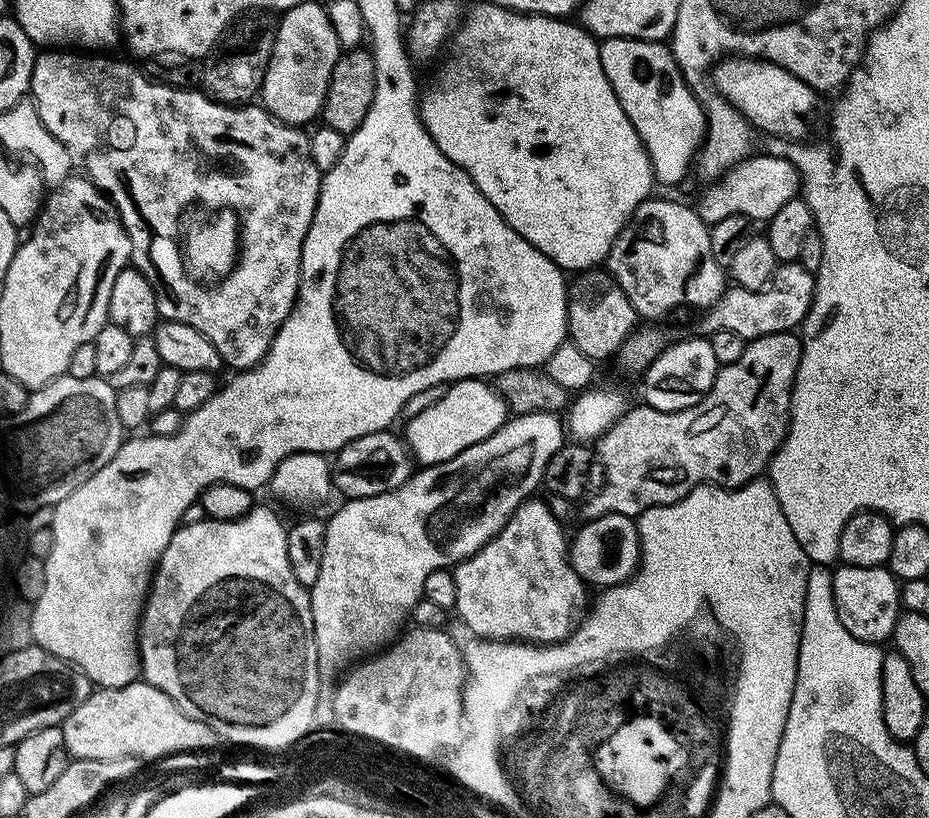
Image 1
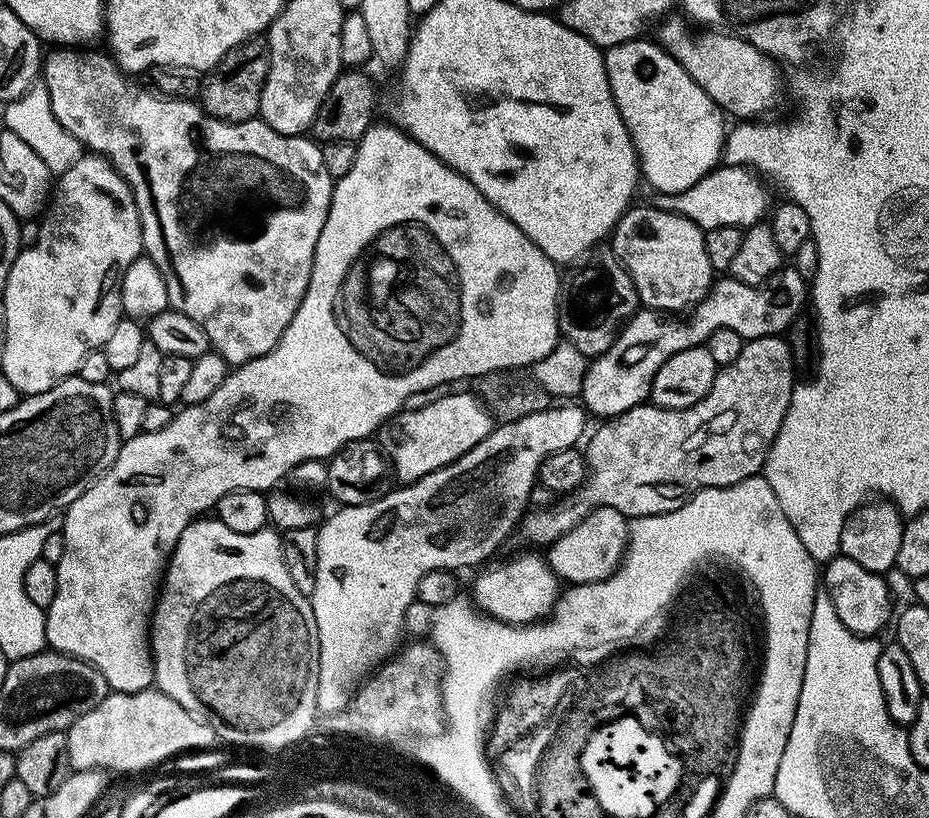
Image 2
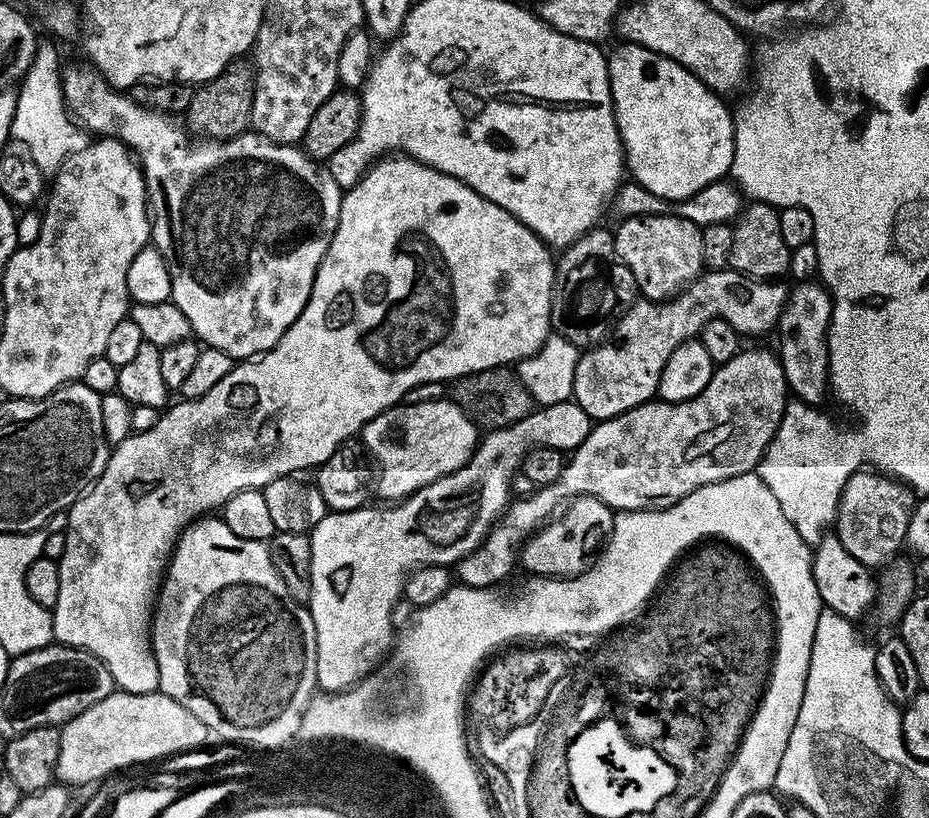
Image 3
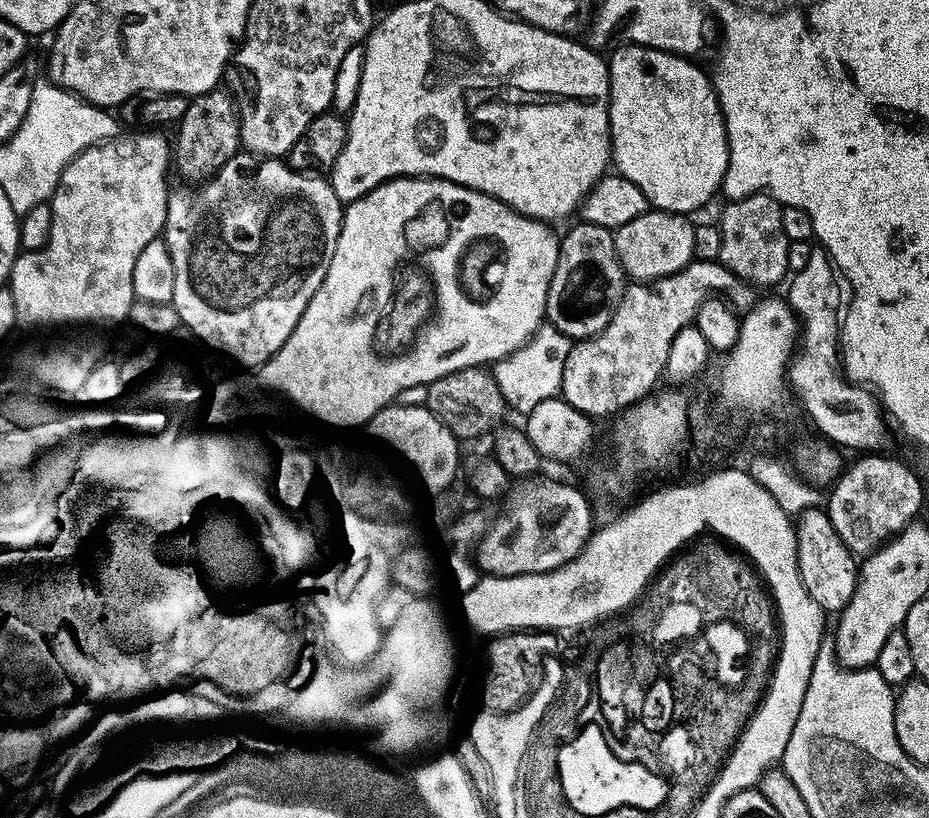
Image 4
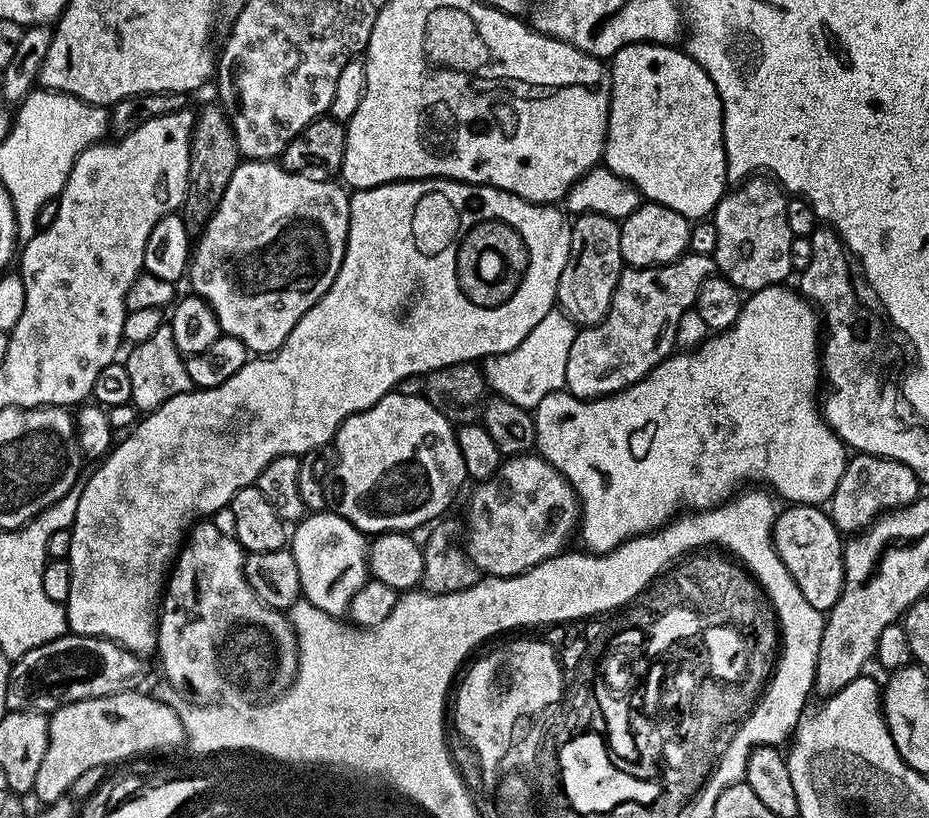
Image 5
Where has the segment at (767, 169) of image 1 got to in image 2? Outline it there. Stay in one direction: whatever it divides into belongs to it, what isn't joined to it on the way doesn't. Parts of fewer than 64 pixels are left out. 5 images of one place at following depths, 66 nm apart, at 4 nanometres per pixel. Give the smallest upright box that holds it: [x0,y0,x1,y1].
[662,163,769,232]

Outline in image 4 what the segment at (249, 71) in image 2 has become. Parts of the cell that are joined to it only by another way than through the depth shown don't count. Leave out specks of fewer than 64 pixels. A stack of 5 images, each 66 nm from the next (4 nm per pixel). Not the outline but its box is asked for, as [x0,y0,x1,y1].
[174,86,242,182]

